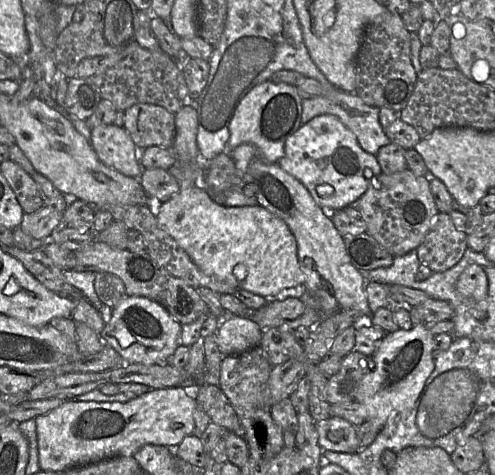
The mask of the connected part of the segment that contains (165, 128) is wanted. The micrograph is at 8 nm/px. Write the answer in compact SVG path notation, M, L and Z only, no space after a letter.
M148 103L134 104L124 113L124 128L139 150L150 146L172 149L176 132L175 114Z

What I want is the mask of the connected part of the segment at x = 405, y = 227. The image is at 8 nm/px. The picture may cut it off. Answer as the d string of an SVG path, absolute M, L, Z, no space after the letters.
M408 168L393 174L381 172L380 175L374 175L369 179L369 185L365 193L349 206L357 209L362 214L367 225L366 232L394 257L405 255L417 249L428 232L434 217L439 212L431 193L429 181L425 176L418 176Z

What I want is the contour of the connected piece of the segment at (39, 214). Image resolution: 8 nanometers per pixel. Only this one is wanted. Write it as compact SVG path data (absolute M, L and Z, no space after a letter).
M44 205L33 213L24 213L19 228L35 239L50 240L62 224L63 214Z

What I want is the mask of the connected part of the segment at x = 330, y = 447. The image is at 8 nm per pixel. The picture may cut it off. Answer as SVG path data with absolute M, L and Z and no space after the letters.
M330 417L316 423L318 443L323 451L355 453L360 451L356 427L350 422Z

